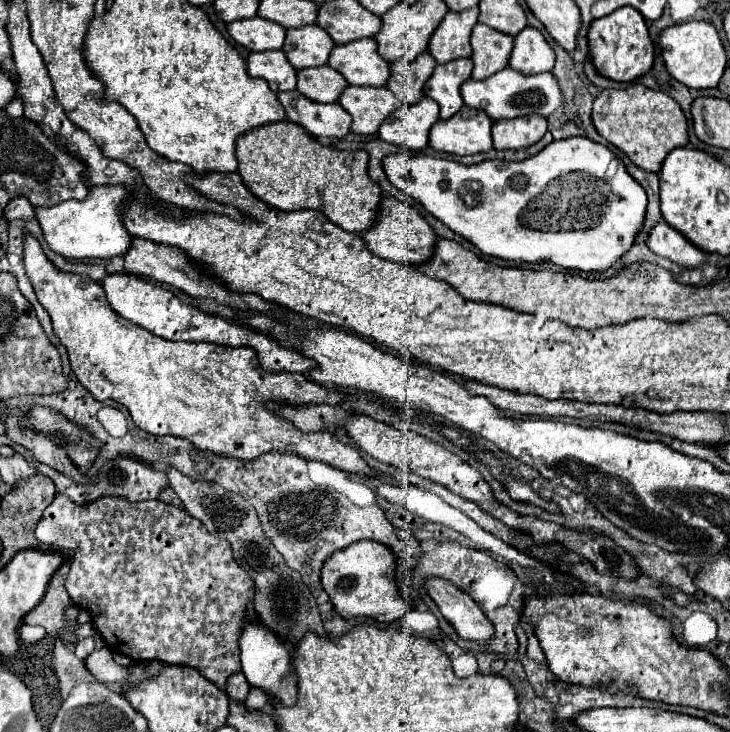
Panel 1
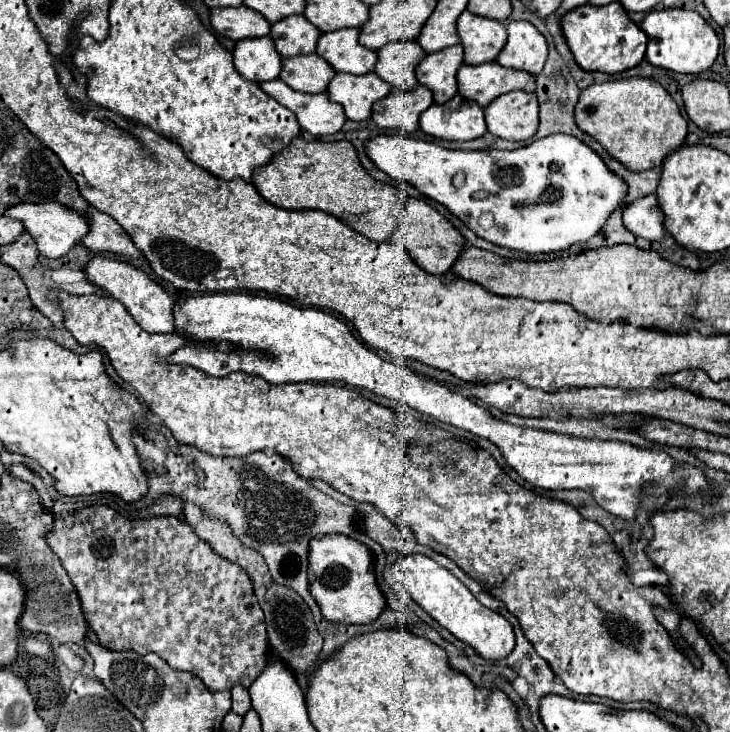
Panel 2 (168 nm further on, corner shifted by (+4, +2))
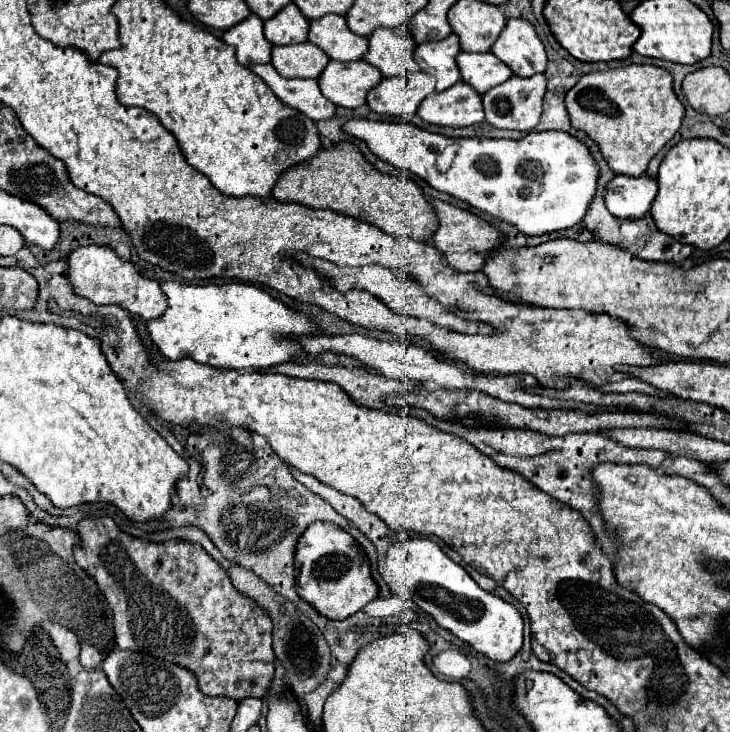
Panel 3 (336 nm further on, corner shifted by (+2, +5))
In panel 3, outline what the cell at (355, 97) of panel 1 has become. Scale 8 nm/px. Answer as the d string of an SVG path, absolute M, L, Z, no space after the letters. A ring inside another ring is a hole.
M330 60L324 68L324 72L318 78L320 90L322 94L334 102L336 106L344 106L344 108L358 108L362 104L366 104L366 94L382 80L382 74L378 72L378 68L372 68L368 62L364 60L352 60L352 62L336 62Z

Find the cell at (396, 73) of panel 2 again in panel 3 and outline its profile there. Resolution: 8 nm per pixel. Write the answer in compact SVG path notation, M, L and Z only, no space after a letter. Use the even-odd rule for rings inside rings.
M378 28L368 36L368 52L364 60L376 66L382 76L400 76L406 72L418 72L418 64L414 62L416 42L412 34L406 30L390 30Z

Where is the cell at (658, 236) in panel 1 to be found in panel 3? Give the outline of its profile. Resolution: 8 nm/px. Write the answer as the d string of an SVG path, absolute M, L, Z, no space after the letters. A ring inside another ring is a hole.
M616 174L604 190L604 202L610 214L618 218L642 218L658 192L658 184L650 176L624 176Z

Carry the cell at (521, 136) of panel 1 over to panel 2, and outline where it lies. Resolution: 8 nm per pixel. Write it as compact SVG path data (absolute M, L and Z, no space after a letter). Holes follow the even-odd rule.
M512 91L494 99L486 109L488 131L500 139L530 139L538 129L538 101L534 93Z

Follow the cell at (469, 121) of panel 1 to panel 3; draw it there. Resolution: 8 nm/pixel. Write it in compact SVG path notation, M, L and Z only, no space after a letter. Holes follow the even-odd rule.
M462 80L444 92L432 92L432 96L424 98L424 104L418 108L418 116L428 124L452 128L484 122L480 94Z

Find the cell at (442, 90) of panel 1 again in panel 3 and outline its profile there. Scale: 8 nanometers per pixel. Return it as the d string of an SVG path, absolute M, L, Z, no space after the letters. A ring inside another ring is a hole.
M450 34L444 40L418 44L414 50L414 60L418 62L420 70L436 78L436 90L442 92L460 80L460 72L456 66L458 52L460 52L458 36Z

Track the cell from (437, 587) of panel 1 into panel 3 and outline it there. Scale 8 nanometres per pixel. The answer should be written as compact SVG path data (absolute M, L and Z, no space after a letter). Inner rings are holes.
M408 538L394 542L386 552L386 568L392 574L406 576L404 584L408 586L418 608L430 614L438 626L452 632L462 642L468 642L476 652L498 662L506 662L520 652L524 620L516 606L492 592L482 590L472 576L450 556L446 556L432 540Z

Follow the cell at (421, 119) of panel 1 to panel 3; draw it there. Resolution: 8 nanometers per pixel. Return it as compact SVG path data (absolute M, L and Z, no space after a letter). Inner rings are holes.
M410 72L408 76L382 78L376 88L368 92L368 106L378 114L388 116L414 116L420 102L434 92L436 80L426 72Z

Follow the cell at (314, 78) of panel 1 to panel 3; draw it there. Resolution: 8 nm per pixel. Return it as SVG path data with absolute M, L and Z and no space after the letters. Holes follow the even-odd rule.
M312 42L272 48L272 66L286 78L318 78L328 60L330 58Z

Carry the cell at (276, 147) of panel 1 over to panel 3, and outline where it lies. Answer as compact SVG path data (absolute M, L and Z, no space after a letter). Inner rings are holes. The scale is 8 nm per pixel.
M340 142L332 148L322 148L312 160L286 170L272 196L280 202L296 202L308 208L336 210L356 220L368 220L394 238L412 238L426 242L432 238L438 220L432 204L424 198L422 188L412 178L398 178L378 172L350 142Z

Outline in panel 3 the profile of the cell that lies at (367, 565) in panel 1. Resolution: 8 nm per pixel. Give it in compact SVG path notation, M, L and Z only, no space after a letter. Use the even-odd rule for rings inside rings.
M316 522L310 524L296 542L296 592L300 598L304 598L308 604L312 604L322 616L330 620L344 620L364 608L368 602L378 598L378 586L372 580L370 564L366 554L358 548L358 542L340 526L332 522Z

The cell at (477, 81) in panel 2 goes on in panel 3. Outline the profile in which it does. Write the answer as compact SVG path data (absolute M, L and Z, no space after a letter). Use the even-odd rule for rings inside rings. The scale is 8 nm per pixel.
M460 52L456 56L456 64L460 68L462 80L476 88L478 94L484 94L488 88L502 84L512 76L512 70L508 70L506 64L498 60L492 52Z

